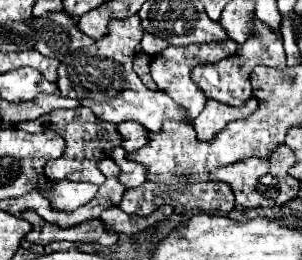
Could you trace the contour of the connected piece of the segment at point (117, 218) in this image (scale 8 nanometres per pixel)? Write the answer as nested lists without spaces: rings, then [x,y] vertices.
[[[115,206],[115,208],[107,208],[107,212],[103,212],[103,216],[99,220],[103,222],[105,230],[109,230],[109,232],[137,234],[139,230],[151,228],[157,222],[169,218],[171,212],[173,212],[171,206],[161,206],[153,214],[149,214],[149,216],[131,216],[127,212],[123,212],[119,206]]]

